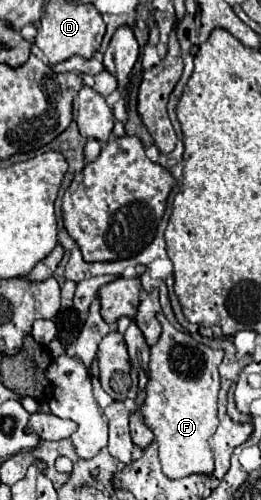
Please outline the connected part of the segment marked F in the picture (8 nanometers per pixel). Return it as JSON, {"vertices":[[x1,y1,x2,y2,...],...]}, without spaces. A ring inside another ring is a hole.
{"vertices":[[158,313,158,321,162,325,162,335,160,341,150,347,150,377,146,383,146,397,144,403,140,407,134,405,130,413,140,411,144,417,144,425,152,429,154,441,158,443,162,473,166,477,180,479,192,473,212,477,214,459,208,439,218,427,218,365,222,363,224,351,210,349,194,341,188,333,172,327,162,313]]}

